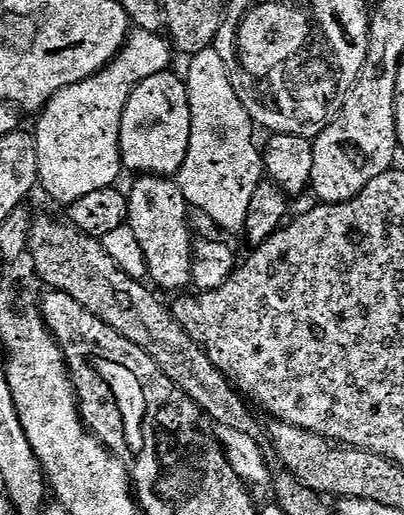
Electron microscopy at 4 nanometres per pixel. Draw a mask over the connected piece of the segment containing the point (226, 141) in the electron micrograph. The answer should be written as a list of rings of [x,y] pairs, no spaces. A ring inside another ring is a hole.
[[[217,47],[200,50],[200,54],[189,57],[187,64],[190,65],[184,71],[184,83],[190,107],[190,137],[184,162],[176,173],[176,181],[195,213],[203,212],[216,227],[223,228],[226,232],[241,233],[246,226],[252,194],[256,194],[256,186],[264,179],[262,152],[254,145],[256,125],[232,86],[230,72],[224,66],[224,58],[220,58]]]

